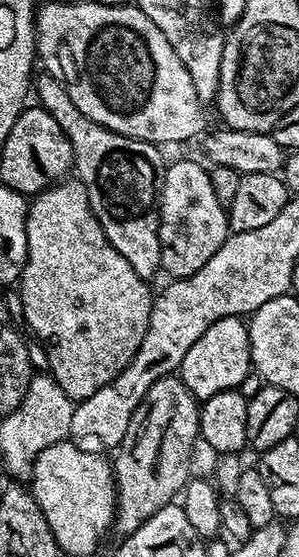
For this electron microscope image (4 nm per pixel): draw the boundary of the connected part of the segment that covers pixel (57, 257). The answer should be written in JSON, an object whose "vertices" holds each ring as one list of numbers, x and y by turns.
{"vertices":[[61,181,56,185,46,187,44,191,37,192,28,200,25,213,27,257,25,258,25,267,21,270,19,288,21,287,21,311,25,314,25,323,33,330,33,333,31,333,32,338,38,341,42,349,46,351,48,374,53,376,54,381,67,392,70,399,80,401,91,397,91,393,95,393,101,387,105,387,120,371,126,370,130,366,129,362,131,364,134,362,140,349,140,343,144,339,144,334,147,333,155,295,152,290,149,292,150,284,141,279,139,273,135,273,135,269,131,269,131,265,127,265,127,257,123,257,115,249,115,245,111,245,107,241,107,237,91,209,87,193,83,189,74,187,69,184,69,181]]}

